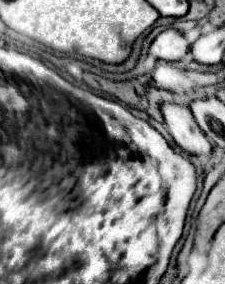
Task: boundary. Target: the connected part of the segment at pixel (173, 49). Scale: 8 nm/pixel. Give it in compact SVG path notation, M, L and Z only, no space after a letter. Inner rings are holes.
M167 28L153 40L149 54L153 54L155 58L173 62L173 60L181 60L183 56L187 56L189 50L191 50L191 44L179 30Z

